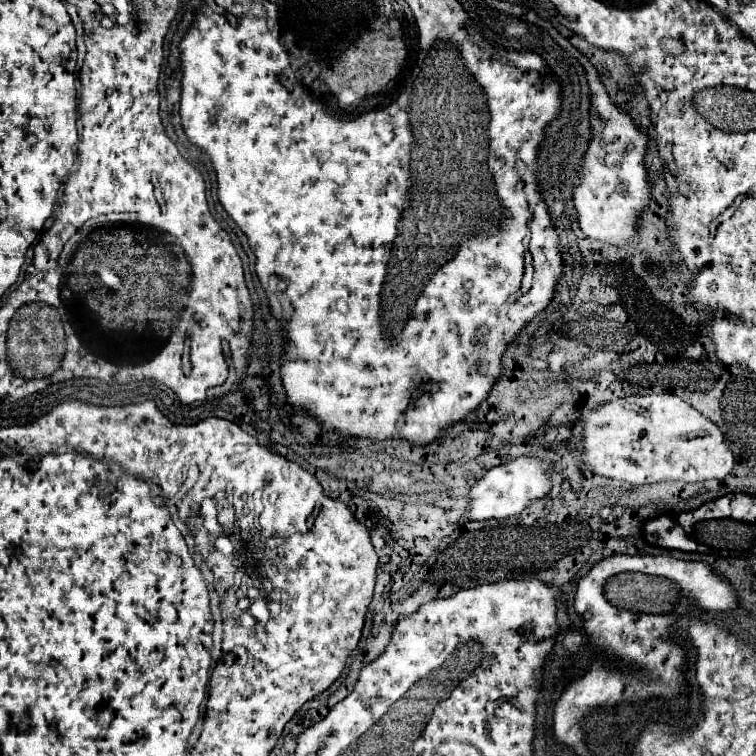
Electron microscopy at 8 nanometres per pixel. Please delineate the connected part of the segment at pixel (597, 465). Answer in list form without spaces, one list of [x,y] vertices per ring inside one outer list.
[[[671,393],[609,401],[581,417],[581,431],[581,461],[585,467],[595,475],[619,479],[629,485],[723,479],[731,473],[735,463],[717,425]]]

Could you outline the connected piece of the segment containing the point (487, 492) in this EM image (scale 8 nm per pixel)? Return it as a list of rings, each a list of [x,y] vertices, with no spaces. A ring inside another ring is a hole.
[[[519,457],[509,463],[497,465],[489,469],[475,485],[469,489],[469,509],[467,521],[485,521],[485,519],[507,519],[511,515],[519,515],[533,499],[545,497],[551,489],[549,467],[539,459]]]

